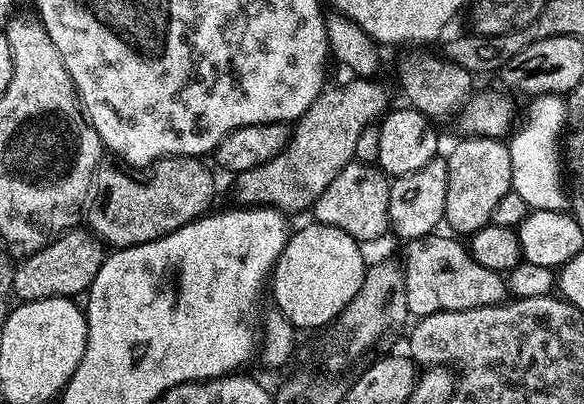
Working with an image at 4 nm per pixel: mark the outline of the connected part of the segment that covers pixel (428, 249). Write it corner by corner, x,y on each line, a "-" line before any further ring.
435,232
405,243
406,308
415,319
436,312
456,312
468,308
498,306
507,301
507,279
499,271
484,268
457,237

